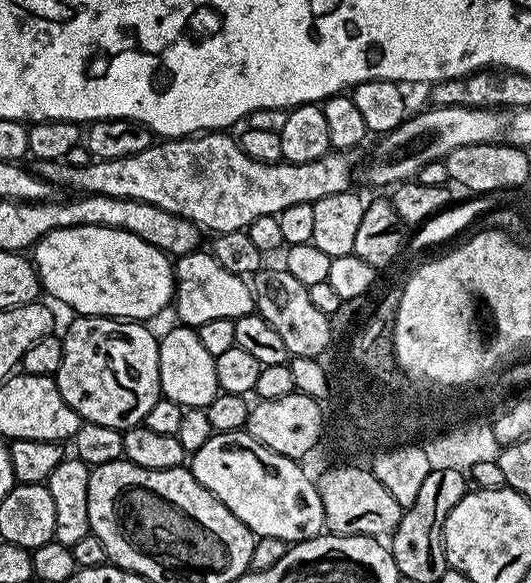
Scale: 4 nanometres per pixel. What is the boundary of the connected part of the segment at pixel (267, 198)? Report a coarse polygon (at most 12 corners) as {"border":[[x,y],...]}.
{"border":[[224,131],[89,165],[53,187],[162,207],[213,234],[349,192],[352,165],[260,163]]}

